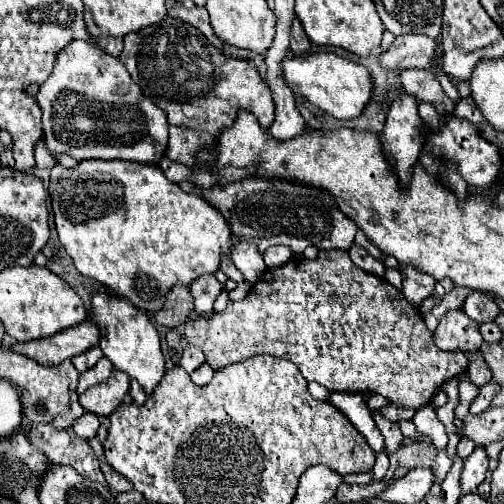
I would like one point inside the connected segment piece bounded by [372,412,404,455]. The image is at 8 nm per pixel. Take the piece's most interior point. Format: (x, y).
(393, 438)

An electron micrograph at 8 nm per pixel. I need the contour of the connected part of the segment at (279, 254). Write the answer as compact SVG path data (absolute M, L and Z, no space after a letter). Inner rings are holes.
M273 245L269 247L265 253L263 253L263 259L265 259L265 265L271 269L271 267L281 267L285 265L287 261L293 259L293 251L287 247L287 245Z

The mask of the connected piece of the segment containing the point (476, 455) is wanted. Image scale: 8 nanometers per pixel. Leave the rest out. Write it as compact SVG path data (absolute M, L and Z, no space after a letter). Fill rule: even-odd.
M475 447L475 451L465 459L463 471L461 471L461 491L473 493L479 483L483 483L487 475L487 455L481 447Z

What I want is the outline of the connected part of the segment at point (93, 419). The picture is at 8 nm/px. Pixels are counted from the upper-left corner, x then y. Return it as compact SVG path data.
M83 413L75 423L73 423L73 431L83 437L83 439L91 439L97 435L99 429L99 419L93 413Z

